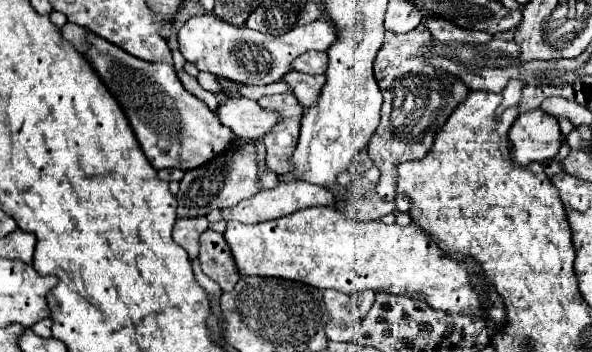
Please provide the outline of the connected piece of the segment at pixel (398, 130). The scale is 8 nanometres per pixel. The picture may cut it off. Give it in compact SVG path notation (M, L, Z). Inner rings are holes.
M424 24L406 34L392 34L390 30L386 30L384 44L374 60L374 76L384 94L384 104L380 124L368 144L368 156L382 174L376 192L386 202L394 202L398 180L396 166L406 160L424 158L428 150L432 150L432 142L440 126L444 126L452 110L456 110L466 94L470 94L470 88L460 82L460 78L448 76L444 74L444 70L438 70L434 64L428 62L422 48L432 46L432 42L434 38Z

